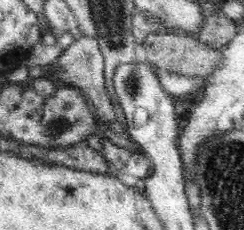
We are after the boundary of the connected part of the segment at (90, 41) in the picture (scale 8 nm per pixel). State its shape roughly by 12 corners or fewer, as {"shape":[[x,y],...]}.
{"shape":[[97,38],[72,42],[50,68],[29,76],[78,87],[98,122],[115,122]]}

